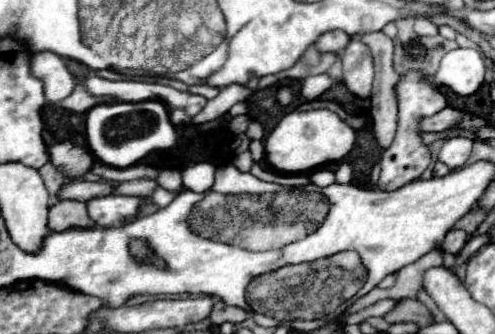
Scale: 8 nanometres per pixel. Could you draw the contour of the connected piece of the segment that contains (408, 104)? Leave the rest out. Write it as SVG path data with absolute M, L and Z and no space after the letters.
M421 71L403 73L395 87L395 95L397 95L397 105L399 105L399 127L397 127L393 145L389 149L385 149L383 157L381 157L381 177L379 177L381 191L395 191L395 189L419 179L423 175L423 171L431 165L431 151L421 139L419 121L423 117L435 115L447 107L445 95L439 91L439 87L433 85L429 75L425 75Z

